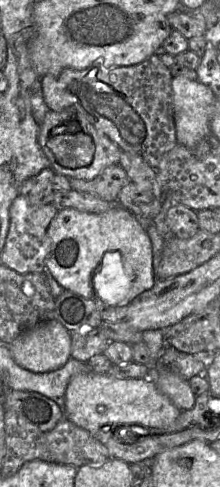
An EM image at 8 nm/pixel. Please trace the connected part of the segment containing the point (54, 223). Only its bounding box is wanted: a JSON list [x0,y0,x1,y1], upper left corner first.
[46,206,156,302]

